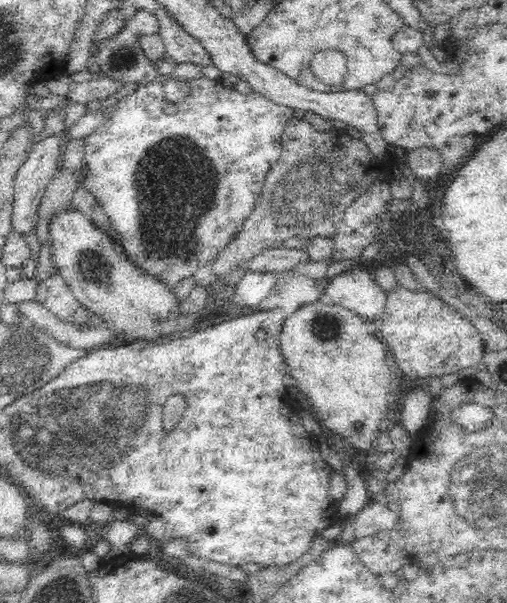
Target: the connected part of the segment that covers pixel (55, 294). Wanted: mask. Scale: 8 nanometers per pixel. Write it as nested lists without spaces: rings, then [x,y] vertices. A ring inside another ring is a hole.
[[[58,271],[48,279],[38,282],[35,300],[60,319],[83,328],[94,317],[94,312],[86,310],[74,298],[70,286]]]

